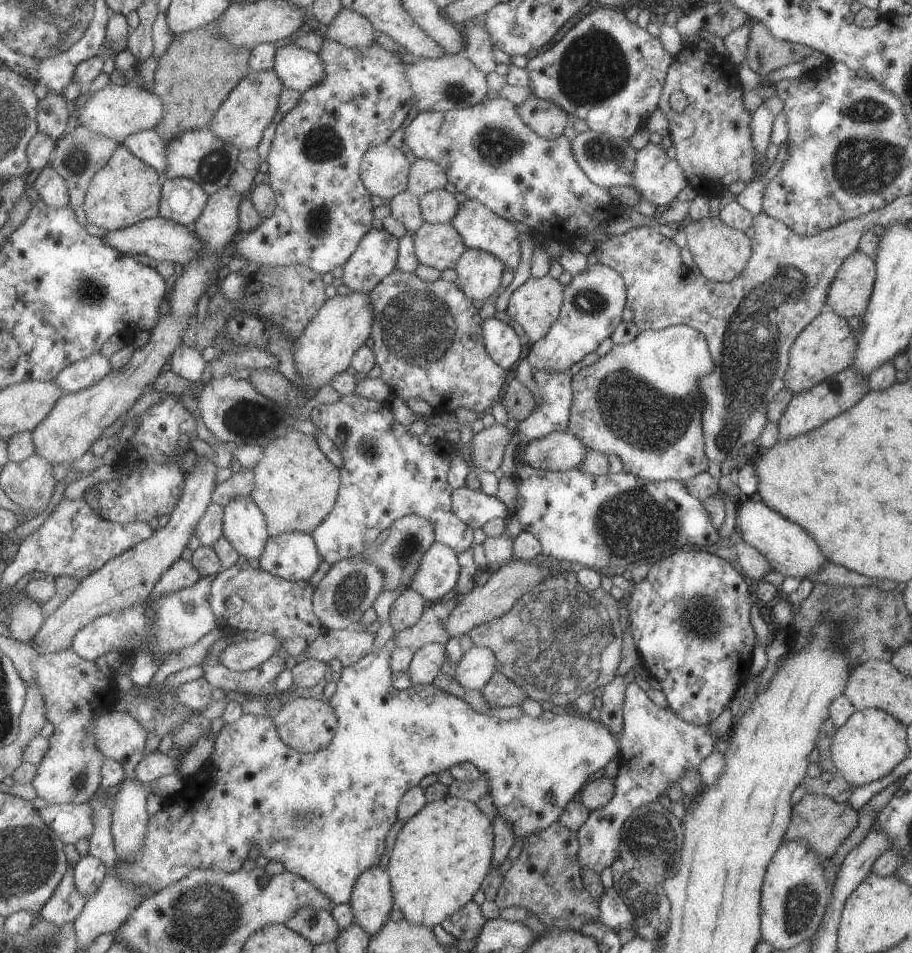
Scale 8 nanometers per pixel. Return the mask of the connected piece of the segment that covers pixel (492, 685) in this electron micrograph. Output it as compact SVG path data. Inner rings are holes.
M495 671L491 678L479 689L480 695L491 707L517 706L527 698L513 681Z

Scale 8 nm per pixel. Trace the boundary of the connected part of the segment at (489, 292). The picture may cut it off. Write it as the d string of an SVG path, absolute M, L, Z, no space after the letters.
M465 249L454 270L457 286L477 305L500 291L501 272L505 265L487 251Z

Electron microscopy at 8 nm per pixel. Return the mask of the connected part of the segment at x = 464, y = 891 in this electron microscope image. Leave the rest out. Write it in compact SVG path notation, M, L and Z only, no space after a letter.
M449 796L425 803L397 832L388 856L392 899L403 918L432 929L471 901L487 876L492 848L492 820L475 803Z

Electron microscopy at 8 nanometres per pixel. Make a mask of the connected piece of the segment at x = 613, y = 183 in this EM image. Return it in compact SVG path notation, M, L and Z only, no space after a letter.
M587 128L579 131L570 140L570 147L579 168L587 178L601 188L632 187L632 170L636 150L629 145L629 140L613 138L608 134L592 131Z

